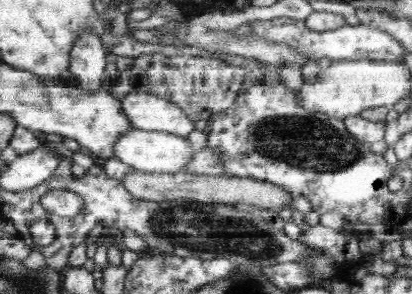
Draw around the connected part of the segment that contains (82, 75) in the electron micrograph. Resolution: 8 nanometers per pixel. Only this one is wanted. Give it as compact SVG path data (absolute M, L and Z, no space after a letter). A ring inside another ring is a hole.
M82 31L70 51L68 70L77 78L77 85L86 91L95 91L102 86L107 52L94 31Z

